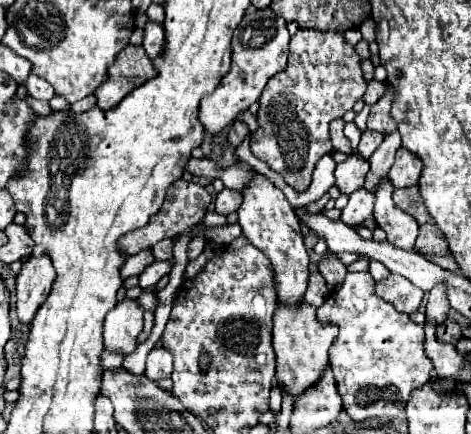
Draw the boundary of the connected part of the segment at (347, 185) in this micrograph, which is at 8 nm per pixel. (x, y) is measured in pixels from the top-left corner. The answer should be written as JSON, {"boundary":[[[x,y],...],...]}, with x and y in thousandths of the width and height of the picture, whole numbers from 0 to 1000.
{"boundary":[[[739,357],[735,371],[718,376],[709,389],[709,408],[713,408],[713,431],[743,449],[756,435],[773,431],[773,408],[781,399],[781,371],[760,362],[760,357]]]}

